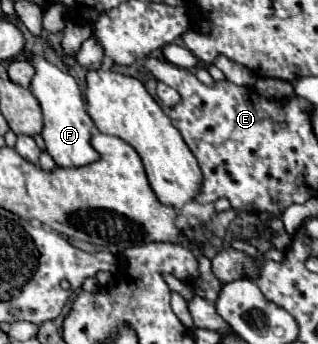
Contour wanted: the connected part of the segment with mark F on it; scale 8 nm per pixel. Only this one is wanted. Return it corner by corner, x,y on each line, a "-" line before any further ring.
34,57
32,65
36,69
36,75
30,83
30,91
40,101
42,115
44,115
44,131
42,139
46,143
46,151
56,161
58,167
84,167
100,159
100,155
94,151
90,137
94,131
94,121
86,113
86,103
82,99
82,93
68,73
48,63
44,57

